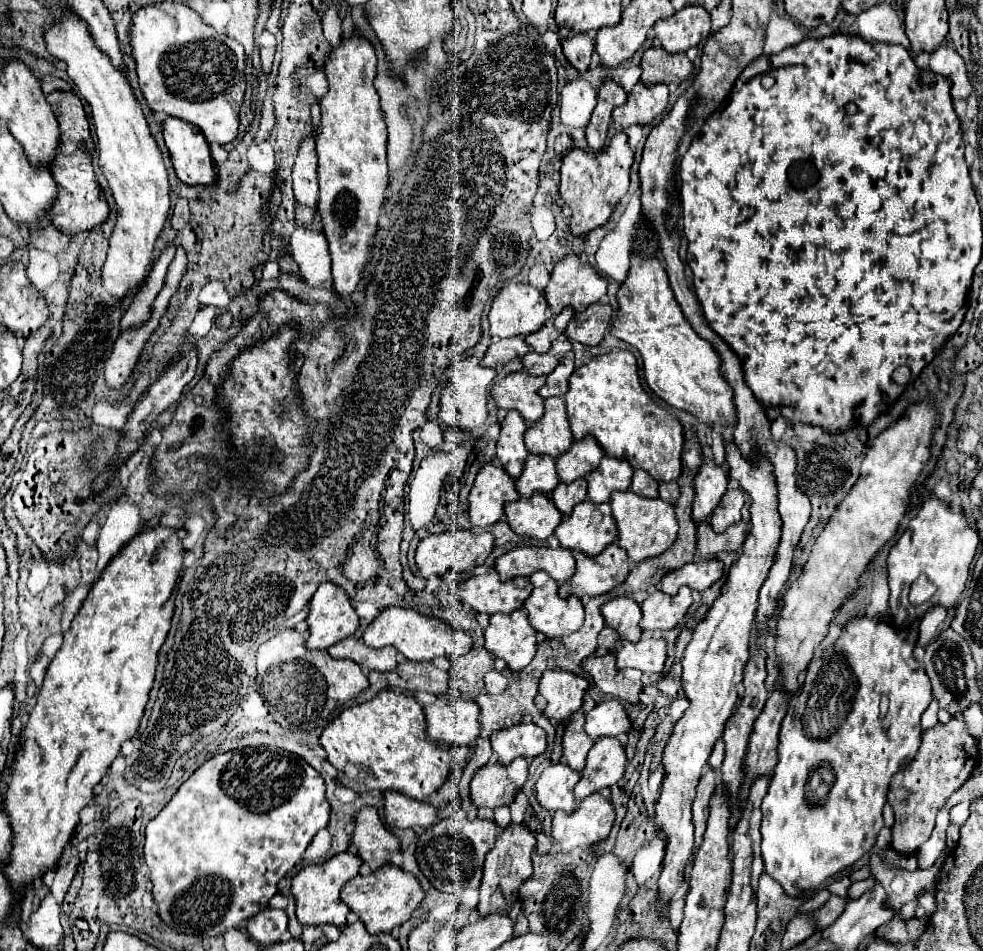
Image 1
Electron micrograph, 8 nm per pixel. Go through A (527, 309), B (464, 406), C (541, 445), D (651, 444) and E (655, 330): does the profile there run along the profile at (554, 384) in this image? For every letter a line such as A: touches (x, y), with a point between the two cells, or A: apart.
A: apart
B: apart
C: touches (555, 396)
D: touches (568, 380)
E: apart

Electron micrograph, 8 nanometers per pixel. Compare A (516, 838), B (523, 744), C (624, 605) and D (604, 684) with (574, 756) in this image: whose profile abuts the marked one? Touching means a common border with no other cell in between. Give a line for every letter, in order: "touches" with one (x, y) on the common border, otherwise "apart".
A: apart
B: apart
C: apart
D: apart

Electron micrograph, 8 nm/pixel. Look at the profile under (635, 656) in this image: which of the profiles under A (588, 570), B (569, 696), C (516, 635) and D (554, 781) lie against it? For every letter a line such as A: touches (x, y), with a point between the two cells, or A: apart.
A: apart
B: apart
C: apart
D: apart

